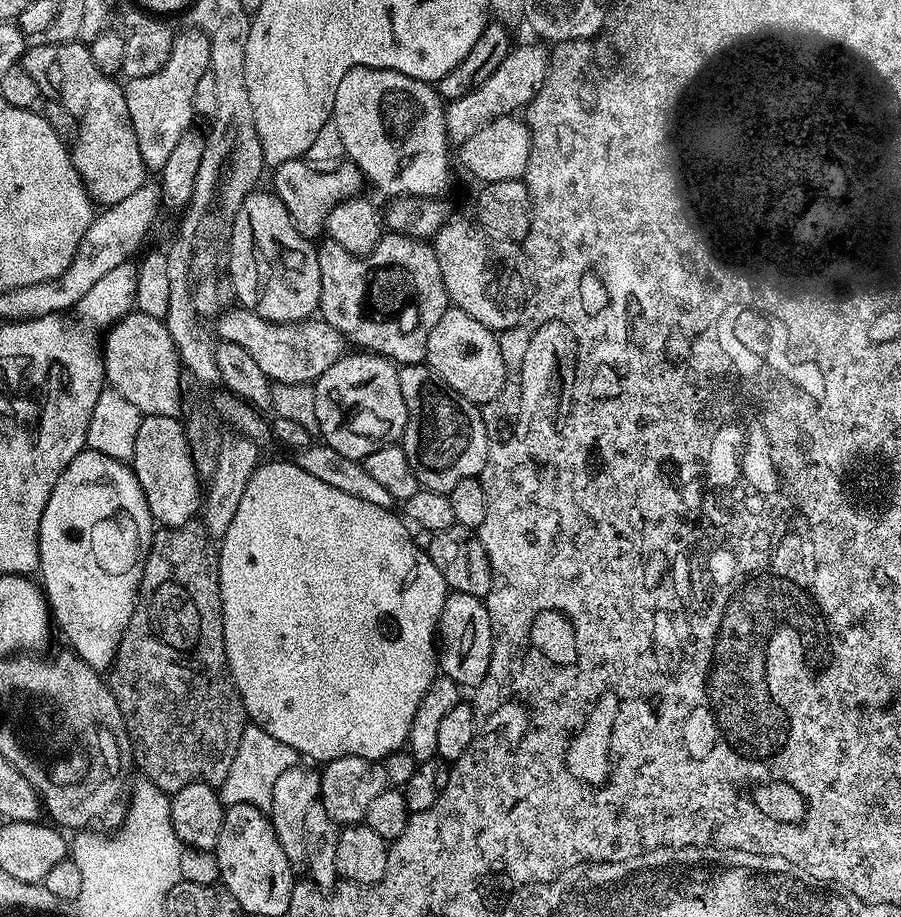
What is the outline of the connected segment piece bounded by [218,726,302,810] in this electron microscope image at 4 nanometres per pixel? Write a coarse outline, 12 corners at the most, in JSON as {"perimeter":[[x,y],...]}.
{"perimeter":[[261,728],[239,733],[220,803],[267,809],[302,758]]}

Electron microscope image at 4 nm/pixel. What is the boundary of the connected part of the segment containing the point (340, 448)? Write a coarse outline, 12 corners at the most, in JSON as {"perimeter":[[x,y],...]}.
{"perimeter":[[346,354],[314,381],[323,443],[363,461],[408,421],[397,365]]}

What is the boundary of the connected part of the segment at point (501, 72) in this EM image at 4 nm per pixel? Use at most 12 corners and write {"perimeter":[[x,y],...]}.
{"perimeter":[[515,45],[470,94],[447,101],[442,128],[459,142],[527,109],[550,59]]}

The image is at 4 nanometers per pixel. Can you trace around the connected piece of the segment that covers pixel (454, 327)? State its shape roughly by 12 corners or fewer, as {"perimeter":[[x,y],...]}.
{"perimeter":[[445,310],[427,367],[462,399],[489,404],[506,387],[493,329]]}

